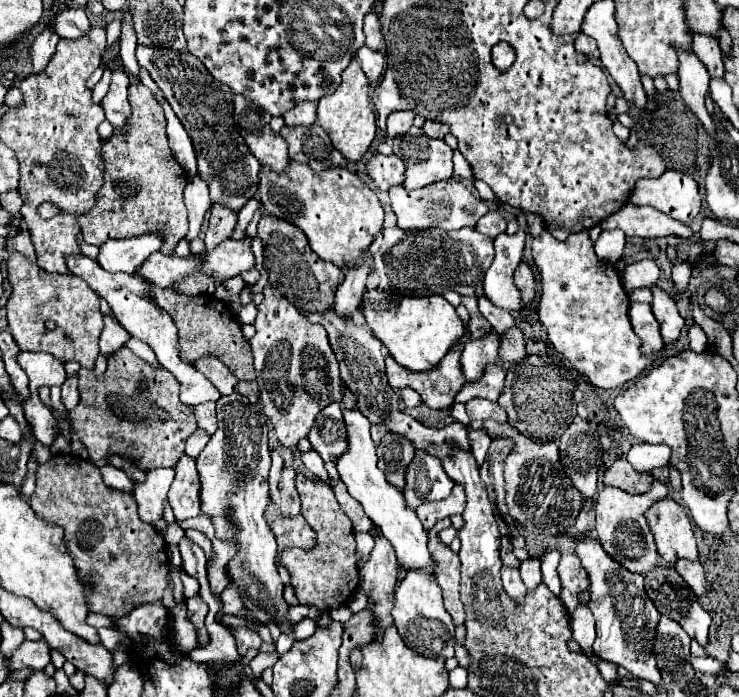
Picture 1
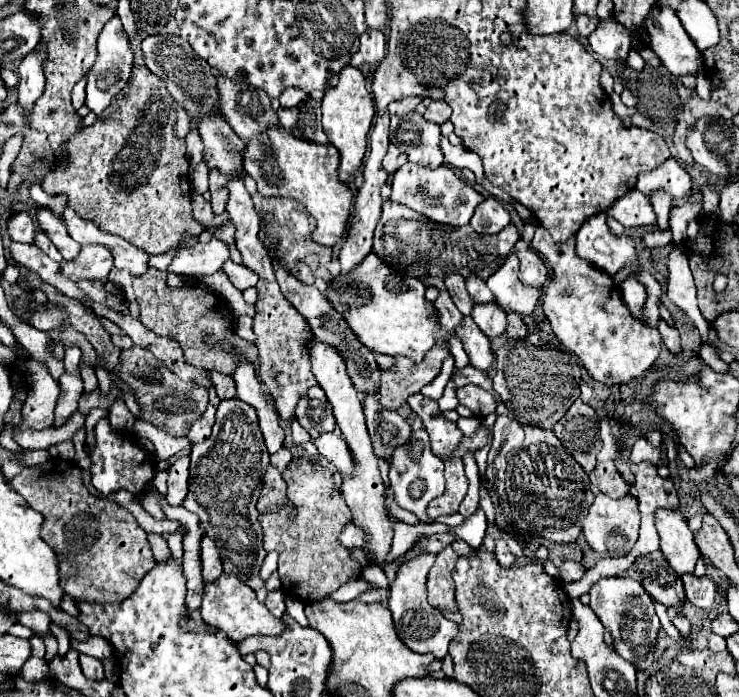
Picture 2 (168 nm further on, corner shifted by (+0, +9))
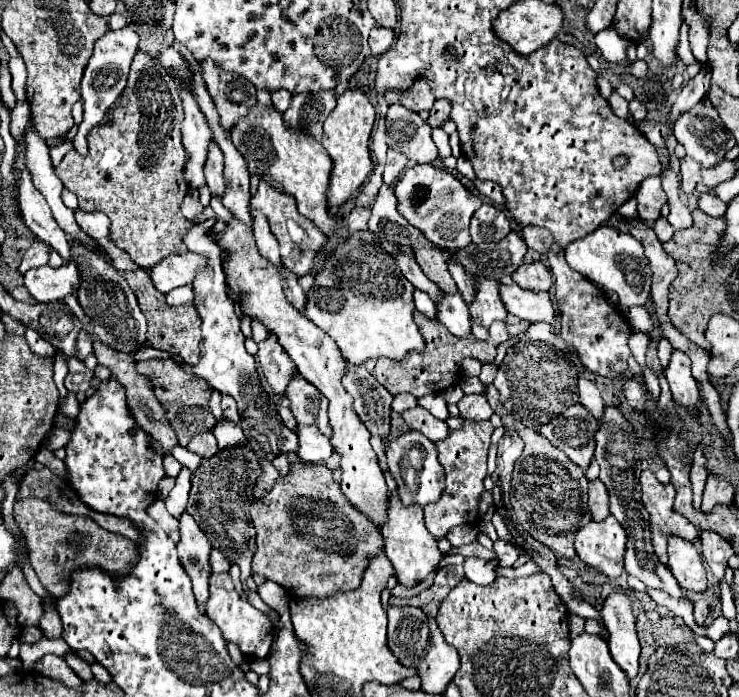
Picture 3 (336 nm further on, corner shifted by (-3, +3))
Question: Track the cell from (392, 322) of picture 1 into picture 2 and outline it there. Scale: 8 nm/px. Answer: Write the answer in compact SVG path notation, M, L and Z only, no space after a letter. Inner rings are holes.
M375 252L367 254L349 274L337 274L329 282L325 298L343 316L359 342L373 352L399 354L421 362L425 352L435 344L435 308L431 302L425 302L425 286L417 278L389 268Z

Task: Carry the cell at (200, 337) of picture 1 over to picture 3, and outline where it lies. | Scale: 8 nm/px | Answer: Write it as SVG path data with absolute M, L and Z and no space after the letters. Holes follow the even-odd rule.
M126 270L124 272L126 276L126 282L130 284L130 288L134 290L136 298L138 298L138 304L148 320L148 342L150 346L158 348L158 350L164 350L168 354L180 354L190 366L198 364L200 360L200 350L198 350L198 344L200 344L200 324L202 324L202 318L198 316L194 304L182 304L182 306L168 306L166 300L164 300L164 294L158 292L154 288L154 284L150 284L150 274L146 270Z

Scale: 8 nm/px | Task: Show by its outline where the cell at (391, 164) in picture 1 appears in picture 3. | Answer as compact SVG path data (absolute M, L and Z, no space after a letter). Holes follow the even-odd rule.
M388 150L388 162L386 162L386 170L384 170L384 182L386 184L394 184L400 174L404 172L404 168L408 166L408 158L402 156L402 152L396 150Z

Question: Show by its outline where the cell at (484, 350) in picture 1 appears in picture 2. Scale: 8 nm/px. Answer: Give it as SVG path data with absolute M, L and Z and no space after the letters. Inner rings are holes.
M497 302L475 304L471 310L471 318L483 330L483 334L487 334L487 338L501 336L507 326L507 314L503 312L503 308Z

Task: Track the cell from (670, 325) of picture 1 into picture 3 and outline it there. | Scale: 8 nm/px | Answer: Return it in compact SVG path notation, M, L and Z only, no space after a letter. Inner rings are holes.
M672 350L670 362L668 362L664 374L670 384L672 398L678 404L682 404L694 412L700 404L700 388L690 372L690 358L680 350Z

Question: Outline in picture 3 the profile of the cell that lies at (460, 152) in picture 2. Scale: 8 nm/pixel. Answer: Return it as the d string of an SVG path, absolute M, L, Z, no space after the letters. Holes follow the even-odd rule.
M434 128L434 130L432 130L432 139L438 152L440 152L440 158L448 158L448 156L452 154L449 135L442 130L442 128Z

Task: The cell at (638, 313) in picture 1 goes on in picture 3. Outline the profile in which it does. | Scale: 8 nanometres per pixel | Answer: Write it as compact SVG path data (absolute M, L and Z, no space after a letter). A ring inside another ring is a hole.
M602 224L584 238L568 244L566 260L576 272L598 284L598 288L602 288L606 294L616 292L620 308L644 306L650 298L652 272L644 256L642 244L628 232L620 232L618 228Z

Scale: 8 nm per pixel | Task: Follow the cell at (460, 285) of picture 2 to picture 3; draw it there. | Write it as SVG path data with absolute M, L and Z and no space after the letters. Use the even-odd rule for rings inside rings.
M412 246L416 252L416 262L424 270L424 274L434 280L444 292L458 292L448 268L446 268L446 256L440 250L434 250L432 246Z

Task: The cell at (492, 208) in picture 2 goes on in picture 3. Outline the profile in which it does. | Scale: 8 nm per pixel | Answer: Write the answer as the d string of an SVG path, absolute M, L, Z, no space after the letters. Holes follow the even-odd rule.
M482 204L470 220L470 234L474 244L498 242L510 232L510 222L502 208L494 204Z

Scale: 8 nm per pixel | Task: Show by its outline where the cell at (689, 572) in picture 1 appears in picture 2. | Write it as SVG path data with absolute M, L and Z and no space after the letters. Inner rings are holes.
M689 574L689 576L683 576L681 580L685 584L685 596L693 606L703 610L711 608L715 592L717 592L711 578L695 578L693 574Z

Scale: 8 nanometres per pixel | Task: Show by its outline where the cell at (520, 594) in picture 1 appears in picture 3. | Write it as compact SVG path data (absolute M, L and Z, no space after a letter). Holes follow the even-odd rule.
M496 540L494 542L494 552L498 556L498 564L500 566L512 566L516 562L516 558L520 556L520 552L516 550L516 546L512 546L506 540Z

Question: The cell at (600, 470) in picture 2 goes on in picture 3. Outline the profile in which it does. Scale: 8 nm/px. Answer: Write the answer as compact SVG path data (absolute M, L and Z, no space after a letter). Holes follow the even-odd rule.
M592 480L590 490L588 490L588 504L592 510L594 520L604 520L610 514L610 496L602 484L602 480Z

